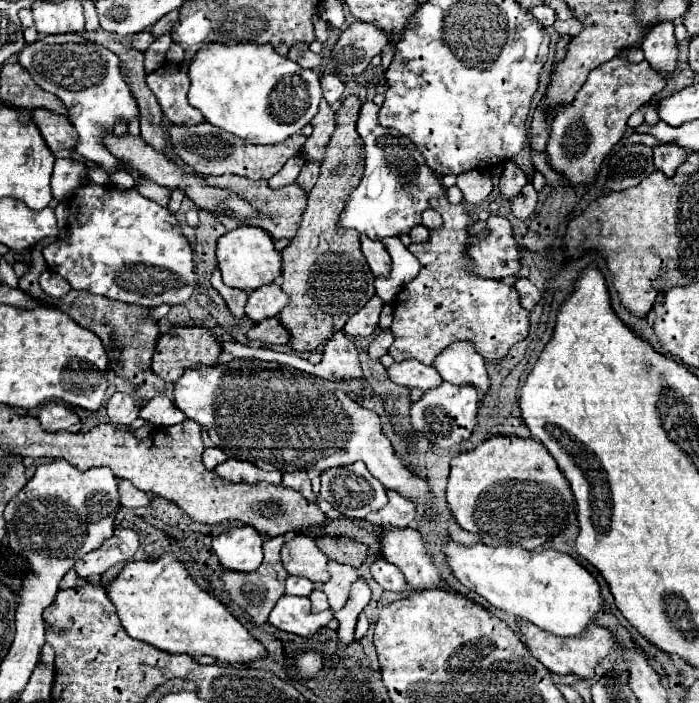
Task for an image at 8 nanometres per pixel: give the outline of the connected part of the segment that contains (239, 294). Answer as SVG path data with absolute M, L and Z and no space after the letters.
M215 268L213 274L211 274L211 284L213 284L213 288L221 294L221 298L227 302L231 314L233 314L235 318L245 318L243 308L245 308L245 302L247 302L247 292L245 292L245 290L235 290L235 288L225 286L217 268Z

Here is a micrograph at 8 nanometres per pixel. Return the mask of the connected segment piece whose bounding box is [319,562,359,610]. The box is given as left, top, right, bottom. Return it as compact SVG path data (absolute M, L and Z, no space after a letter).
M329 562L327 568L329 568L331 578L327 582L323 582L319 588L327 594L331 610L339 610L345 606L351 582L357 580L359 572L347 564L339 564L339 562Z

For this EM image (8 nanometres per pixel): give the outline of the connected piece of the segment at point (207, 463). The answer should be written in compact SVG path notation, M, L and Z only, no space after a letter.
M205 448L203 452L203 466L207 470L213 470L217 464L221 464L223 460L227 460L227 456L223 454L221 448Z

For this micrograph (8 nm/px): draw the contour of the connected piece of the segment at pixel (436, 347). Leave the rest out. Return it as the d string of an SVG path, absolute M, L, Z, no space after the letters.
M445 196L431 200L431 206L441 214L443 226L431 232L427 242L409 246L411 254L421 262L421 272L393 300L395 314L391 332L395 342L389 354L395 362L415 358L423 364L433 364L435 356L449 344L471 340L485 360L499 360L515 342L527 336L529 312L521 308L513 286L473 272L473 262L467 254L467 210L461 204L449 204Z

